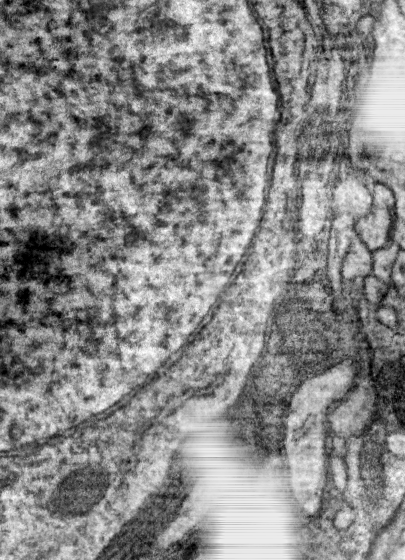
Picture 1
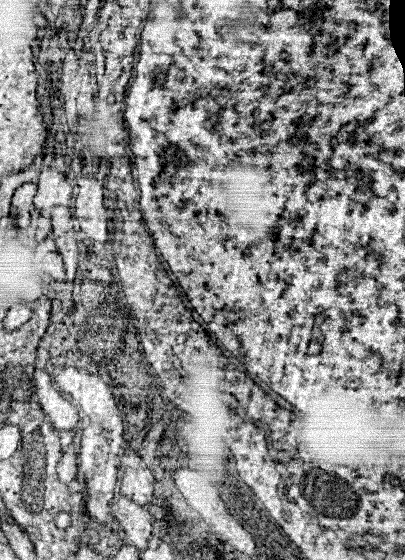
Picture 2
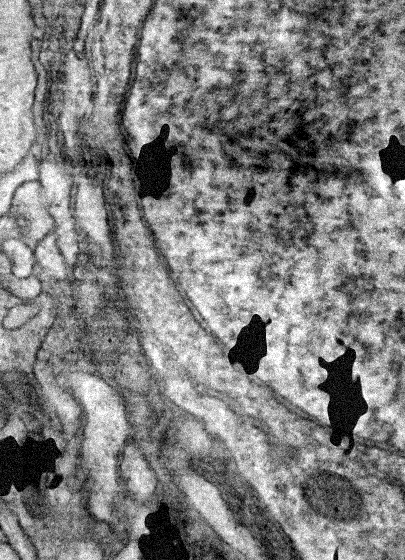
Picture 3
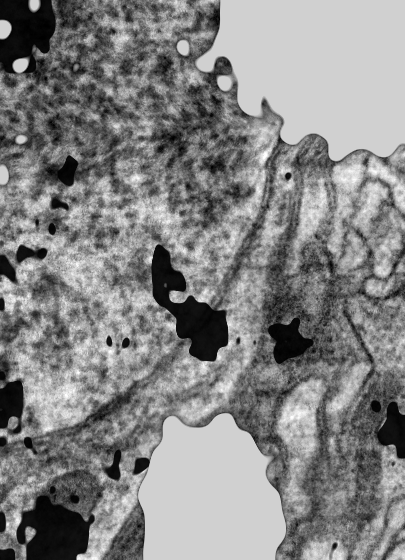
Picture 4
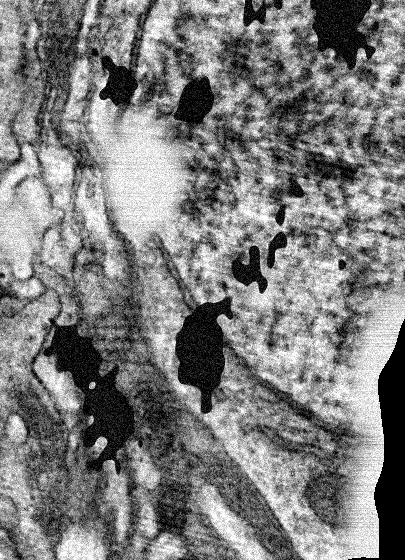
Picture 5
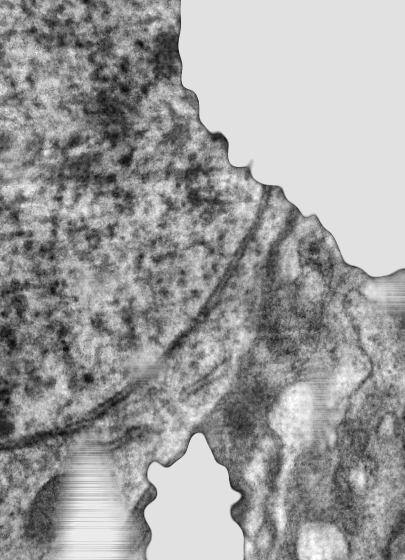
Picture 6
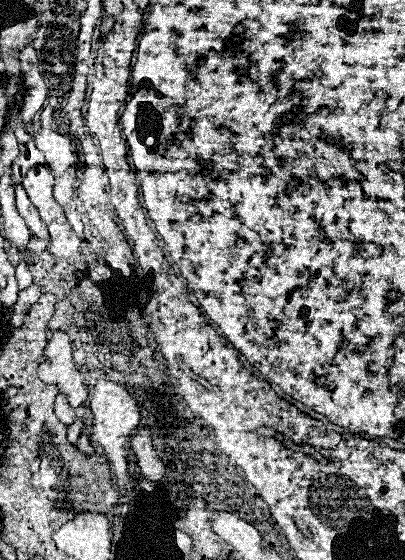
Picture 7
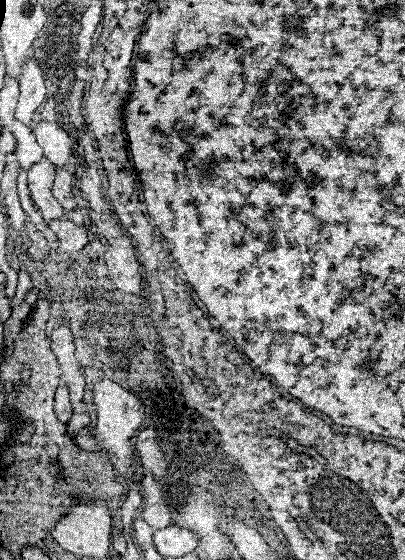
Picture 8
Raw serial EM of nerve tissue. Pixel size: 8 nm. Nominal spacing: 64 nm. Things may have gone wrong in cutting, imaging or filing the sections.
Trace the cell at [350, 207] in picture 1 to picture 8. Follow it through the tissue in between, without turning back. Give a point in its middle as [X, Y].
[58, 147]

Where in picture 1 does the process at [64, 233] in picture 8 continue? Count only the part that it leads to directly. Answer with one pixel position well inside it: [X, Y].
[358, 262]

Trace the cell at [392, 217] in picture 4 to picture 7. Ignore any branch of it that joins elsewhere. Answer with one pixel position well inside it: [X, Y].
[31, 214]

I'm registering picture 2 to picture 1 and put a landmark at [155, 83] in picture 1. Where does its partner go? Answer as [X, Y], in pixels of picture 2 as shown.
[249, 83]

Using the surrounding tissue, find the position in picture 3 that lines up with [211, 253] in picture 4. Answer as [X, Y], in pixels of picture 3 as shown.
[193, 253]

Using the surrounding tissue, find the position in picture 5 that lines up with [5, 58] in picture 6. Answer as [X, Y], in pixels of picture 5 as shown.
[399, 58]

